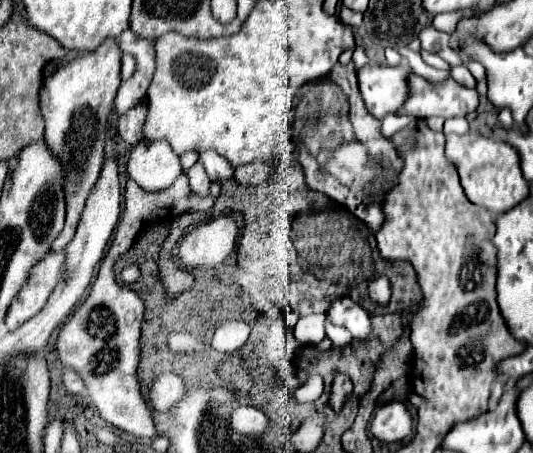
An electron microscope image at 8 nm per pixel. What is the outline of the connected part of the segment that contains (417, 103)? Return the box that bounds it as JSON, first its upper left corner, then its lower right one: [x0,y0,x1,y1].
[399,75,479,119]

